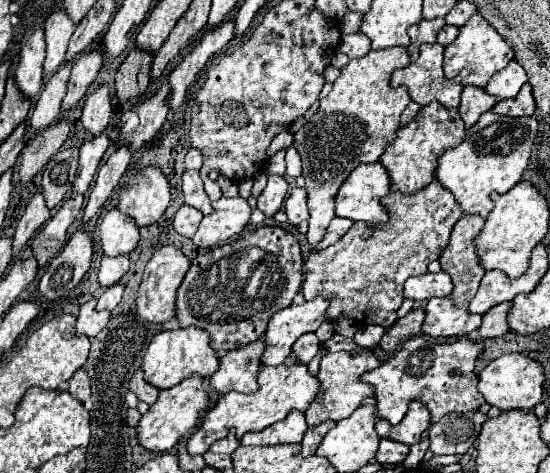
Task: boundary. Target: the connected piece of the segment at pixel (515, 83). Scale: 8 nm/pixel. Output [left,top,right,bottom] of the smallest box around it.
[484,61,526,99]

